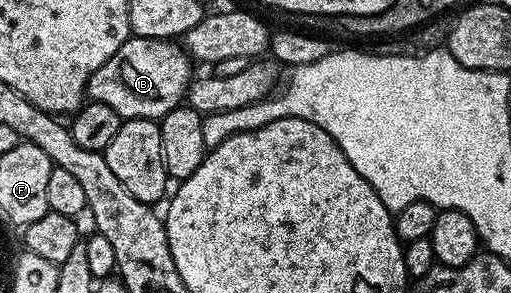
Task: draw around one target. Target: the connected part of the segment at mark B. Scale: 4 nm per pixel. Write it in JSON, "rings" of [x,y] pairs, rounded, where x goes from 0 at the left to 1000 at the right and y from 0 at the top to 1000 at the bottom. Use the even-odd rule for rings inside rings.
{"rings":[[[258,123],[256,133],[241,147],[237,171],[229,171],[229,184],[221,184],[221,198],[213,198],[213,212],[205,212],[205,225],[198,225],[198,239],[180,253],[170,283],[170,328],[178,341],[205,348],[205,362],[229,375],[229,389],[243,410],[309,416],[323,389],[331,389],[331,375],[352,365],[378,270],[374,229],[378,229],[378,208],[356,147],[342,137],[294,137]]]}

